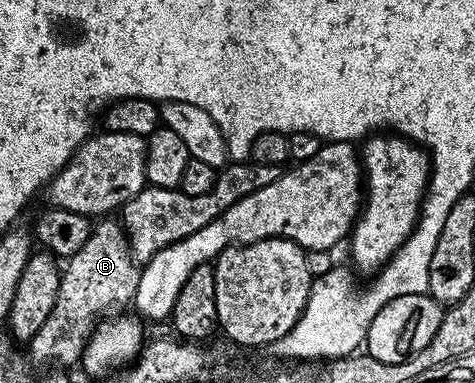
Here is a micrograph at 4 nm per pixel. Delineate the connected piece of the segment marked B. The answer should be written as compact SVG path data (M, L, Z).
M99 220L91 228L90 237L84 247L80 247L80 251L76 251L76 255L72 255L65 262L61 270L62 278L56 303L52 303L48 319L44 319L44 327L40 327L40 331L36 331L36 335L28 343L29 360L35 366L46 365L49 361L55 361L58 364L55 366L58 367L77 366L81 362L83 351L86 350L90 334L100 319L115 311L125 310L122 308L133 302L139 272L139 266L130 253L130 244L121 220Z

